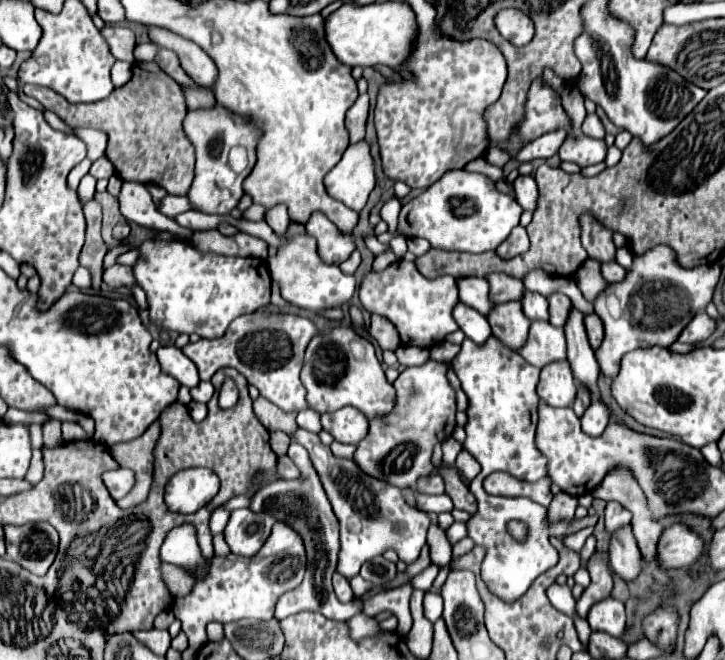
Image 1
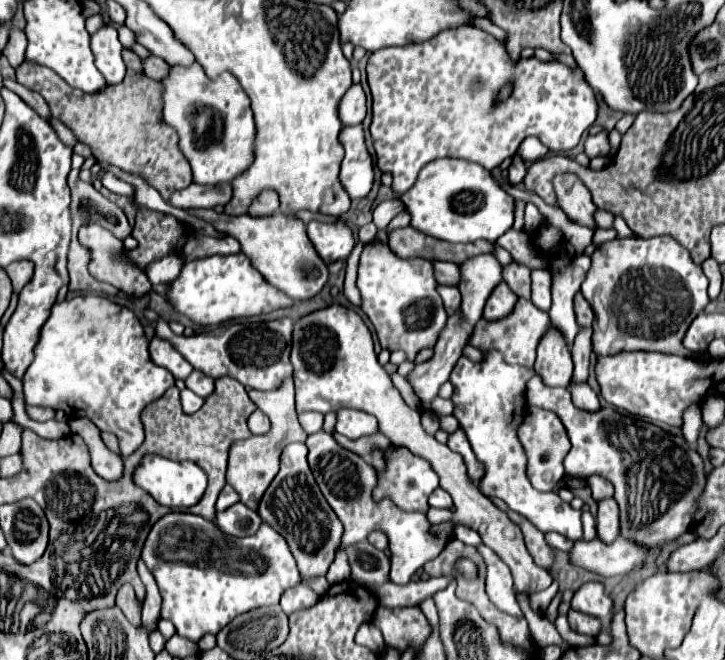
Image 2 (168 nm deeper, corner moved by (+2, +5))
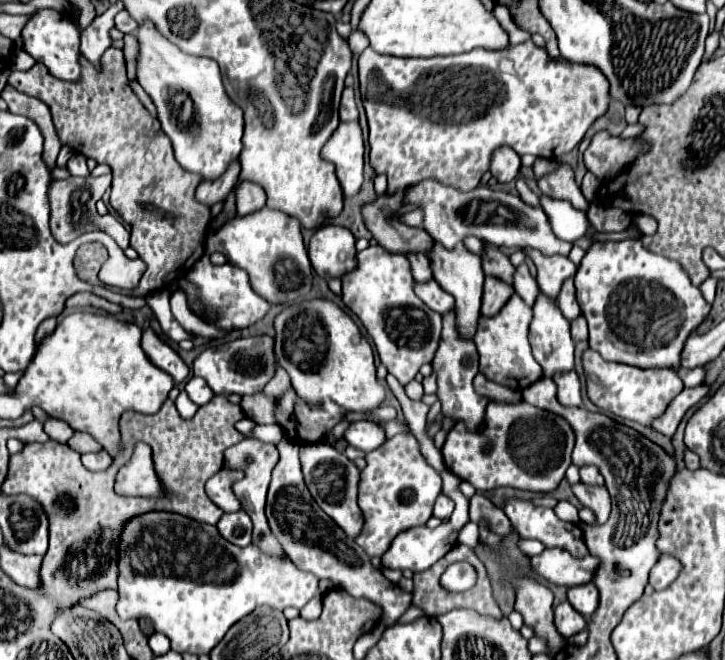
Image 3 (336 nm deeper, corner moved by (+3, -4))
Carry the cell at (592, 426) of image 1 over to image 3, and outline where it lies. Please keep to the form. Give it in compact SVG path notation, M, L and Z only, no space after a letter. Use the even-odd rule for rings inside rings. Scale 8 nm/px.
M565 373L563 377L555 379L557 383L557 399L561 405L567 407L583 407L583 399L581 399L581 381L577 377L577 373Z

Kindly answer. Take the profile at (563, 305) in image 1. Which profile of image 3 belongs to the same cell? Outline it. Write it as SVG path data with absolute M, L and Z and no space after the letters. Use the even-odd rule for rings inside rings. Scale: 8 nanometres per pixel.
M521 263L515 271L515 293L529 305L533 307L535 301L537 301L537 295L539 295L539 285L537 285L537 279L529 273L527 265Z

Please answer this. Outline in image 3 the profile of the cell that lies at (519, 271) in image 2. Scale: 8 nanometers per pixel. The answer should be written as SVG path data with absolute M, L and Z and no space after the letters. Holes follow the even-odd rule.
M485 245L485 257L483 257L483 267L489 277L497 277L505 281L507 285L513 285L513 275L515 267L511 265L509 257L503 255L499 249L491 249L491 245Z

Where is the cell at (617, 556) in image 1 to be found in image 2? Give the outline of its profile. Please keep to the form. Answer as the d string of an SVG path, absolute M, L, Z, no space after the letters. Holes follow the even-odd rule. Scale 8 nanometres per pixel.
M614 498L598 502L596 530L602 542L614 542L618 538L618 504Z

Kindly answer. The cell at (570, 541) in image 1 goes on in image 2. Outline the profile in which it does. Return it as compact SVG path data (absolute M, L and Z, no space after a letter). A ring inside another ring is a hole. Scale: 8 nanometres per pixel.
M548 532L548 534L544 534L544 538L546 538L546 542L548 542L552 548L556 548L556 550L564 550L564 552L568 552L568 550L572 548L572 544L574 544L572 540L560 536L558 532Z

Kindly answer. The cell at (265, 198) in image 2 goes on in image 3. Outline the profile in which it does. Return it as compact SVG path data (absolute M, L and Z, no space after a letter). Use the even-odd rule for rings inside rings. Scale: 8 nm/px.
M247 181L241 183L235 193L237 193L237 213L239 215L255 213L255 211L263 209L267 203L265 191L255 183L247 183Z

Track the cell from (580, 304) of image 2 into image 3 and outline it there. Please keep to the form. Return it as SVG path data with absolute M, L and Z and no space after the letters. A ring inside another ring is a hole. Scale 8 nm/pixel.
M567 281L567 285L563 285L563 293L559 293L559 305L557 305L563 313L563 317L567 321L573 321L581 315L581 309L579 309L579 303L575 299L575 287L573 287L573 281Z

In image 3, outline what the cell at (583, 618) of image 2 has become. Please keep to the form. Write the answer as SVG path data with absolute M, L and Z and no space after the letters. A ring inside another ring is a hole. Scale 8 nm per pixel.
M561 603L555 607L555 627L563 637L573 637L587 627L587 621L569 603Z

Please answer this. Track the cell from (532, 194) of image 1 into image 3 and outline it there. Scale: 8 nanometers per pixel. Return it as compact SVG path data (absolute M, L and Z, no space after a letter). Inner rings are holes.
M497 149L495 157L491 161L491 173L493 177L497 177L499 183L509 183L513 179L517 179L521 169L521 157L513 151L513 149Z

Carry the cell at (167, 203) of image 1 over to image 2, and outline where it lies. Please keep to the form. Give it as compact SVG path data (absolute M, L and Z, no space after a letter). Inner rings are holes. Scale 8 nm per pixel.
M190 184L184 190L172 194L170 204L176 208L214 208L218 204L226 204L232 198L230 184L216 184L216 188L208 188L202 184Z

